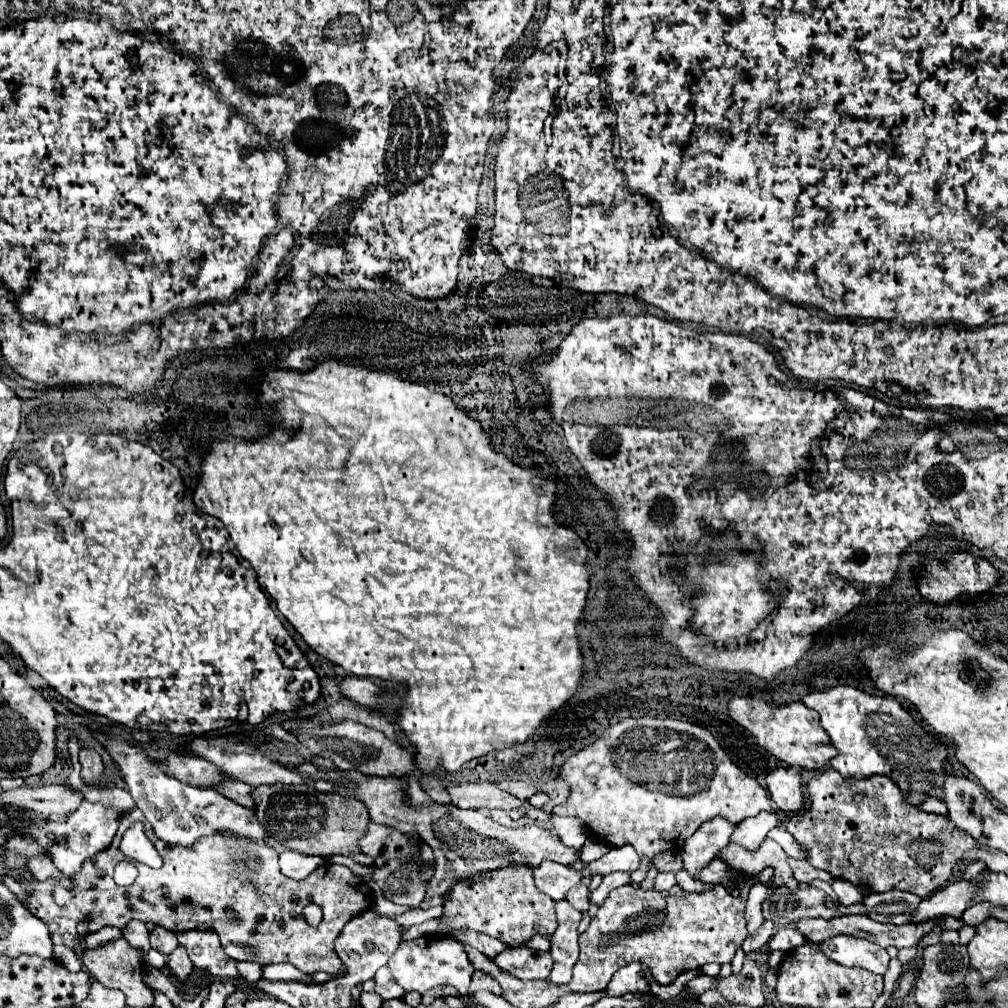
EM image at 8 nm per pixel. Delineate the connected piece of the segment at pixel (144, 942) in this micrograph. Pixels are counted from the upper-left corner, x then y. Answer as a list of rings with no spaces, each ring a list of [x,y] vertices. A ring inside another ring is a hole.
[[[131,919],[131,921],[121,929],[121,933],[123,933],[123,937],[125,937],[129,943],[133,943],[135,949],[141,951],[143,957],[147,955],[147,951],[149,951],[151,945],[149,945],[149,931],[147,931],[145,923]]]

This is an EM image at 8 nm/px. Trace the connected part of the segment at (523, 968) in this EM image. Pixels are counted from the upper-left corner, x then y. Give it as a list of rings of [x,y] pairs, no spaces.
[[[507,947],[493,961],[519,979],[547,979],[553,967],[553,959],[547,951],[531,947]]]

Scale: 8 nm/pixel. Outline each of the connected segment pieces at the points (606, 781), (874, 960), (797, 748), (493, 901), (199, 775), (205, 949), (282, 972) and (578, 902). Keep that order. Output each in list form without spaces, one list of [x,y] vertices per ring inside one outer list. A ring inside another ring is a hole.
[[[633,717],[621,719],[619,723],[611,725],[593,745],[589,745],[589,747],[585,747],[585,749],[581,749],[581,751],[573,753],[571,757],[567,757],[567,759],[563,761],[563,765],[557,769],[557,777],[569,783],[571,793],[569,793],[569,799],[567,799],[565,803],[553,807],[553,813],[555,813],[555,815],[571,815],[571,817],[577,817],[577,819],[581,819],[581,821],[585,823],[585,827],[587,827],[595,837],[599,837],[599,839],[603,839],[603,841],[607,841],[607,843],[611,843],[611,845],[625,845],[625,843],[629,843],[629,845],[635,847],[635,851],[637,851],[639,855],[647,855],[649,859],[653,859],[653,857],[655,857],[657,853],[661,853],[661,851],[681,849],[683,843],[685,843],[685,839],[687,839],[689,835],[693,835],[695,829],[697,829],[701,823],[705,823],[707,819],[711,819],[711,817],[715,817],[715,815],[721,815],[721,817],[729,819],[731,823],[739,823],[739,821],[743,821],[743,819],[747,819],[747,817],[757,815],[759,811],[771,811],[771,809],[773,809],[773,801],[767,797],[767,791],[765,791],[753,777],[745,775],[745,773],[729,759],[729,755],[721,749],[721,745],[715,741],[715,737],[713,737],[705,727],[695,725],[695,723],[687,723],[687,721],[677,721],[677,719],[651,719],[651,717],[647,717],[647,719],[645,719],[645,725],[633,725]]]
[[[837,935],[835,939],[821,943],[821,951],[827,953],[833,961],[843,965],[857,965],[879,975],[885,975],[891,959],[883,947],[877,947],[877,943],[869,943],[867,939],[853,939],[853,935]]]
[[[733,697],[729,701],[729,717],[743,725],[757,743],[787,765],[799,765],[807,769],[825,769],[827,761],[837,755],[835,747],[829,745],[829,737],[819,725],[817,711],[805,707],[801,701],[785,705],[771,705],[765,701],[753,701],[751,697]]]
[[[521,867],[499,869],[491,877],[483,879],[481,883],[471,883],[471,879],[463,879],[451,885],[449,893],[451,897],[443,905],[441,919],[451,929],[467,927],[467,929],[485,933],[489,937],[495,937],[507,945],[525,945],[525,941],[533,933],[551,935],[557,929],[553,899],[549,899],[549,895],[541,893],[533,885],[533,877],[531,873],[527,873],[527,869],[521,869]],[[505,873],[507,873],[507,885],[503,877]]]
[[[169,755],[167,759],[161,759],[167,765],[167,775],[193,785],[193,787],[211,787],[223,779],[227,779],[215,765],[199,759],[199,757],[191,757],[191,755]]]
[[[185,931],[179,933],[179,943],[187,947],[189,959],[195,967],[201,967],[209,971],[215,977],[223,979],[235,979],[239,977],[239,971],[235,967],[235,959],[227,957],[217,933],[213,931]]]
[[[277,963],[277,965],[265,965],[263,967],[263,979],[267,981],[303,981],[307,983],[309,979],[295,969],[291,963]]]
[[[575,885],[569,893],[567,893],[567,901],[579,909],[579,911],[587,911],[589,909],[589,903],[587,903],[587,895],[589,895],[589,889],[585,885]]]

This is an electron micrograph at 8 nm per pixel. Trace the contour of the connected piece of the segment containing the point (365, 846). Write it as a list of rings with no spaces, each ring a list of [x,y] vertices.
[[[369,823],[369,831],[363,839],[359,839],[359,847],[361,853],[369,855],[369,857],[377,857],[381,855],[381,847],[385,847],[385,835],[389,833],[389,825],[381,825],[381,823]]]

